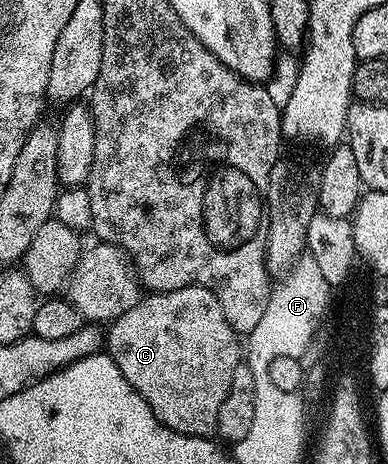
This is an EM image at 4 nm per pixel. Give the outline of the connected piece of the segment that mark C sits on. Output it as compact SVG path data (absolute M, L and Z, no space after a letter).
M197 284L169 292L153 292L145 295L126 314L111 321L106 328L106 354L122 370L122 378L142 394L146 406L154 410L156 417L170 430L187 436L216 436L218 410L230 390L230 378L242 363L241 337L226 322L218 298L210 290Z

